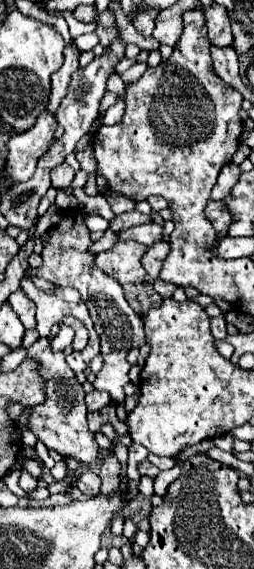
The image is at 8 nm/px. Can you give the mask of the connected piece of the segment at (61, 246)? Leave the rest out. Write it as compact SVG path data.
M80 207L62 211L60 223L54 225L46 233L46 243L44 243L44 251L42 251L44 265L36 269L36 275L46 279L46 281L52 281L58 287L74 287L80 293L80 297L82 297L84 305L88 307L90 317L94 321L94 329L100 337L100 353L102 353L102 359L104 359L104 367L96 375L94 387L110 393L111 399L118 403L116 409L118 418L127 423L127 413L124 407L125 393L122 391L122 387L126 383L130 383L130 379L128 379L130 365L126 361L126 355L128 355L130 349L142 347L146 343L144 321L142 321L140 315L136 315L132 311L132 307L124 299L120 283L110 279L110 275L106 275L104 271L100 271L96 267L96 263L94 263L96 255L90 253L90 247L92 247L90 231L84 225L86 217L88 217L88 213L82 211Z

